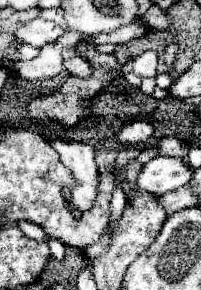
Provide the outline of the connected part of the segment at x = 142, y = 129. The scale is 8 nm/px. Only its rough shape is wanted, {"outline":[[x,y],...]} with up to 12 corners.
{"outline":[[146,121],[122,127],[118,141],[126,147],[144,145],[152,139],[154,127]]}

